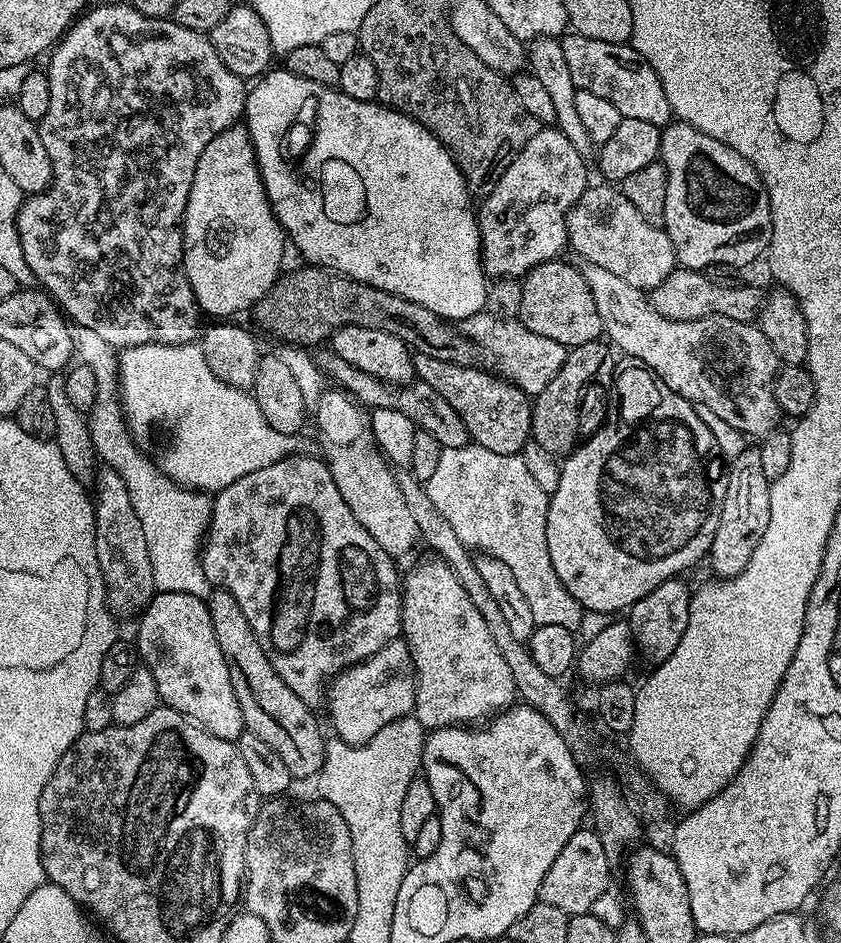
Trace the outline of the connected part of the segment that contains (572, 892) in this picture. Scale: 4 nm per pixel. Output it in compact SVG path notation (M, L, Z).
M594 830L575 832L562 846L558 858L554 858L550 870L546 870L546 878L542 878L540 900L550 906L558 906L566 915L581 916L591 912L594 902L604 892L609 891L612 880L613 861L609 860L602 846L600 836Z

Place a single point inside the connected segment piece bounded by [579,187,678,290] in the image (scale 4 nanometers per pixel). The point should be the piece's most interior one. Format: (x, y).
(641, 253)

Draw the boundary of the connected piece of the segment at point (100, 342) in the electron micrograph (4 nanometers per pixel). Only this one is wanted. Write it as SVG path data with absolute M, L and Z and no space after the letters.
M98 336L91 338L92 348L88 348L88 356L92 356L98 394L87 417L88 428L92 431L97 457L104 460L107 467L115 468L138 514L138 522L142 522L142 534L146 534L146 550L150 550L150 566L154 570L156 590L207 598L214 589L206 578L200 558L202 541L212 517L213 497L209 493L197 492L176 483L133 442L132 435L128 432L128 423L124 421L122 400L118 395L120 362L117 349Z

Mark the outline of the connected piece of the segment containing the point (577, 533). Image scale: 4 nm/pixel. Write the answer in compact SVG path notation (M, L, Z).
M639 362L629 363L629 368L621 367L615 373L614 389L620 397L616 400L616 409L611 409L610 418L592 436L585 439L575 450L568 453L566 459L560 464L560 477L558 478L558 490L550 494L548 501L548 513L546 514L546 546L550 546L550 562L554 562L554 572L558 578L562 578L562 586L580 603L580 607L589 612L614 612L623 613L632 607L654 586L662 582L679 577L680 572L692 568L700 559L707 557L712 550L714 542L714 530L718 530L718 518L722 514L722 506L726 498L726 460L721 455L718 442L706 423L697 412L697 405L680 396L662 378L658 378L650 368L644 367Z

